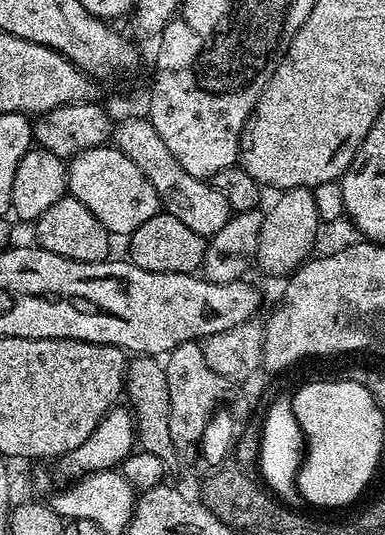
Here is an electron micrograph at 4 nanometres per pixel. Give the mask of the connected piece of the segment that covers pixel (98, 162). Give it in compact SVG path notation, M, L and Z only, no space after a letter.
M104 144L94 146L88 150L82 150L74 158L67 162L67 188L70 197L81 200L97 220L107 229L112 236L129 236L145 220L149 220L154 214L160 213L161 207L157 188L145 180L145 172L129 160L114 145Z

